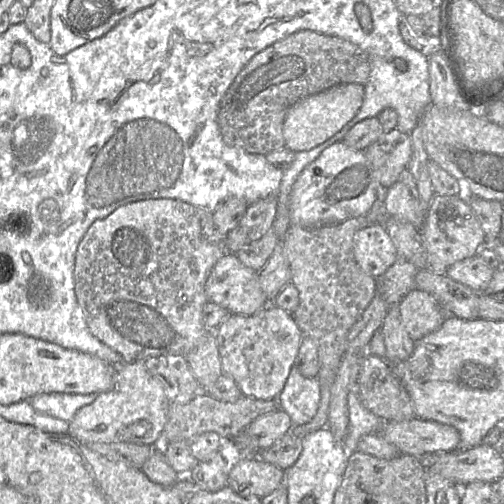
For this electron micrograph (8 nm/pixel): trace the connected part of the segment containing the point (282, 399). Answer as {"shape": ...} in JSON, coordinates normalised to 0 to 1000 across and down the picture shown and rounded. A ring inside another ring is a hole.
{"shape":[[[583,724],[550,788],[552,806],[565,815],[581,843],[601,843],[619,833],[637,794],[629,748],[603,748]]]}

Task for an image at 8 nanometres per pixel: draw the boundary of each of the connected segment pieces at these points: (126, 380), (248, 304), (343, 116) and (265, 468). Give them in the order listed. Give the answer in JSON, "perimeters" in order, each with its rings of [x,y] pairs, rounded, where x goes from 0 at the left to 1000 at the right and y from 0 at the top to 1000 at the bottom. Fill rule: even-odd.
{"perimeters":[[[[280,718],[222,724],[226,764],[171,806],[159,810],[137,837],[135,861],[163,879],[256,877],[315,885],[333,825],[337,792],[323,766]]],[[[448,502],[419,534],[407,560],[413,597],[450,613],[456,623],[502,625],[534,603],[516,569],[512,540],[484,528],[470,506]]],[[[685,165],[591,200],[571,216],[565,230],[562,248],[565,294],[581,302],[601,302],[641,286],[702,234],[720,198],[722,169]]],[[[480,909],[456,927],[452,966],[478,986],[522,988],[563,960],[565,937],[512,909]]]]}

